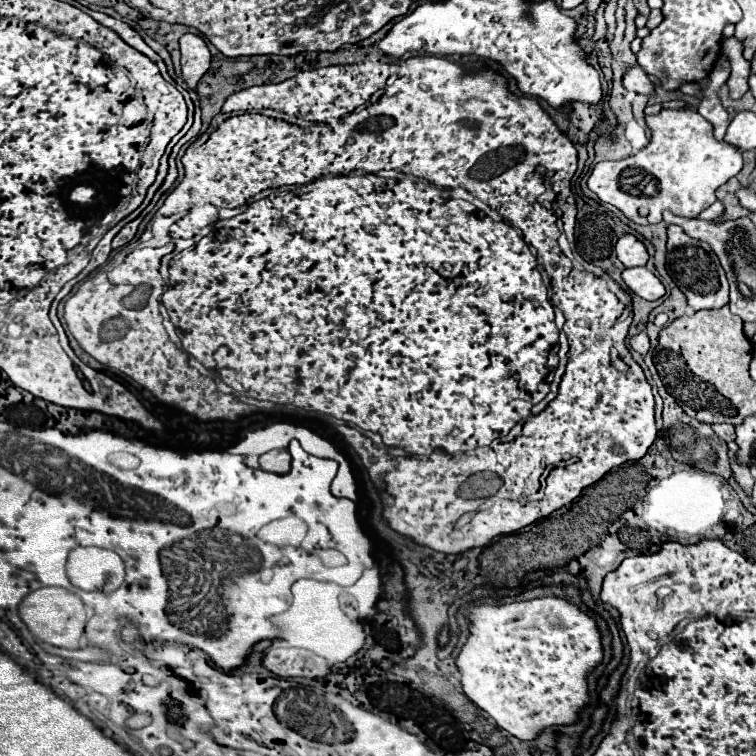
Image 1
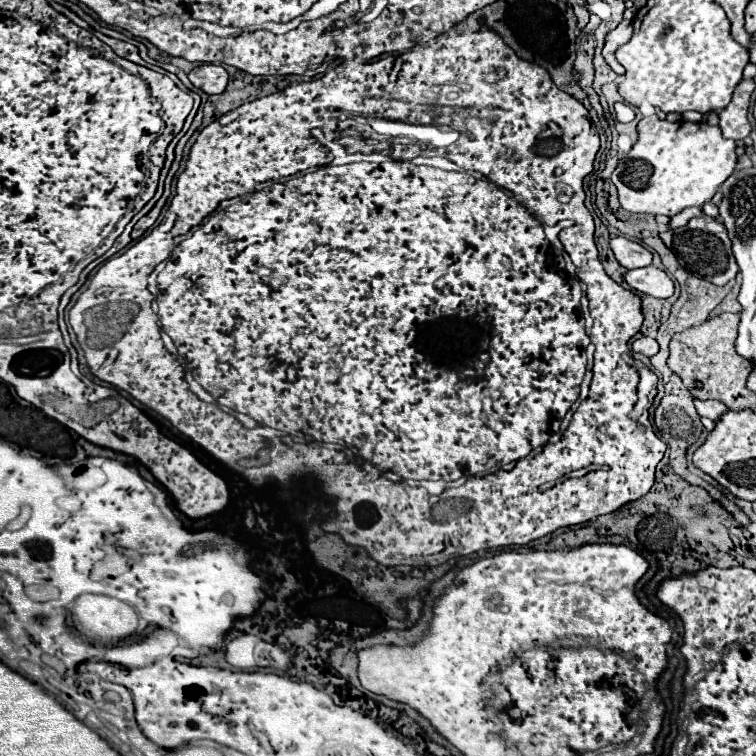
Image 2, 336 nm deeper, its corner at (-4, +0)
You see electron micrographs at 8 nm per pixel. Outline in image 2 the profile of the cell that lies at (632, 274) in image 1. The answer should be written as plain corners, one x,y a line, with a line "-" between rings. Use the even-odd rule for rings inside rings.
656,266
628,270
624,274
624,280
628,282
628,286
632,290
650,294
654,298
670,298
674,294
674,284
672,284
670,276
664,270
658,270

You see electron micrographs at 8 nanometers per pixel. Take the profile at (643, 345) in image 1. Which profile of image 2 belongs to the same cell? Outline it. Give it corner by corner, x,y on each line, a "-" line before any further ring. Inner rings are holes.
646,336
646,338
638,338
634,344
632,344
632,350
634,352
640,352
644,356
654,356
658,352
658,342
652,338
652,336

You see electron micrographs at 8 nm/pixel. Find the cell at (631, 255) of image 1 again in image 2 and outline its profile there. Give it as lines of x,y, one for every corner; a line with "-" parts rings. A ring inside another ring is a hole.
624,236
612,238
610,248
612,248
616,260
628,270
644,268
644,266
652,264
652,252
648,248
644,248
642,244
634,242
634,240
628,240

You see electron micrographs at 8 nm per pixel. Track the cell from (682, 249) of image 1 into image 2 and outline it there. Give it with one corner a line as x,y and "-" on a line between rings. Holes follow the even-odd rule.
710,216
692,218
682,228
672,228
672,230
660,232
660,238
674,252
680,266
686,268
690,274
694,274
698,278
704,278
704,280
708,280
708,282
712,282
716,286
724,286
730,280
734,280
734,276
738,272
738,264
734,260
726,228
724,228
724,224
720,220
710,218

